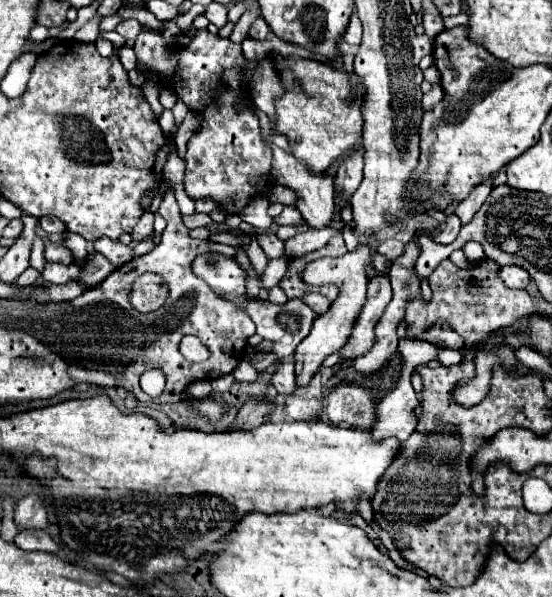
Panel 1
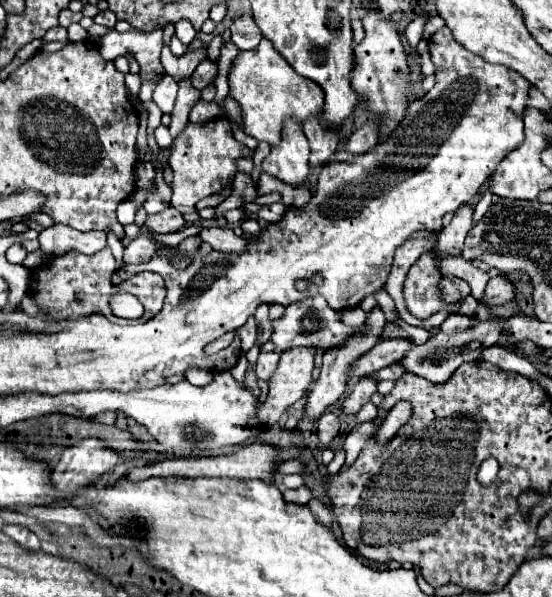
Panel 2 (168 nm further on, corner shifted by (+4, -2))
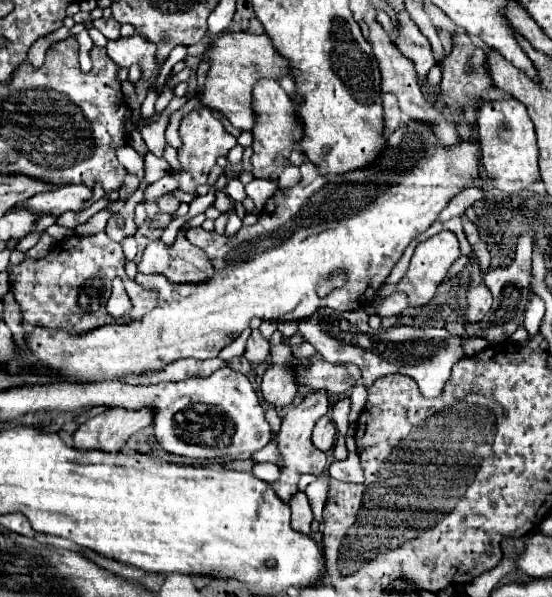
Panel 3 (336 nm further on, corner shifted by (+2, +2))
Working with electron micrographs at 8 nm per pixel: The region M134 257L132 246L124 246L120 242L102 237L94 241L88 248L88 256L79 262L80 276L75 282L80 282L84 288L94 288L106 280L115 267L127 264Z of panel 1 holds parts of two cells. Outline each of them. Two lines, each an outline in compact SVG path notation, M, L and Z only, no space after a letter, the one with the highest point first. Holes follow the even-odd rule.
M102 237L99 240L94 241L91 246L100 252L109 260L114 267L123 266L127 264L134 257L134 250L132 246L124 246L120 242L110 240L110 238Z
M89 246L85 260L79 262L79 267L80 276L75 279L75 282L80 282L86 289L98 286L115 269L114 265L92 246Z

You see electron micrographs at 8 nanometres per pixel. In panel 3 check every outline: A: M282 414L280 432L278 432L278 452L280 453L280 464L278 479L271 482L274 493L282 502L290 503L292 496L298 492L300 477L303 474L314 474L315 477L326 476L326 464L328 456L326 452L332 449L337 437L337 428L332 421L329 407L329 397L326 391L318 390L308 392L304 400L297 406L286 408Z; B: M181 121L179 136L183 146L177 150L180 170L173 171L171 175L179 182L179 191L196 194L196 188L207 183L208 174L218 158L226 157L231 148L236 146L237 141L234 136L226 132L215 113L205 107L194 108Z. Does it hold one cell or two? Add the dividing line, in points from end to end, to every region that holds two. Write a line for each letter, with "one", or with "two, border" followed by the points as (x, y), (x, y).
A: two, border (327, 414), (313, 426), (310, 434), (313, 445), (325, 452)
B: one

